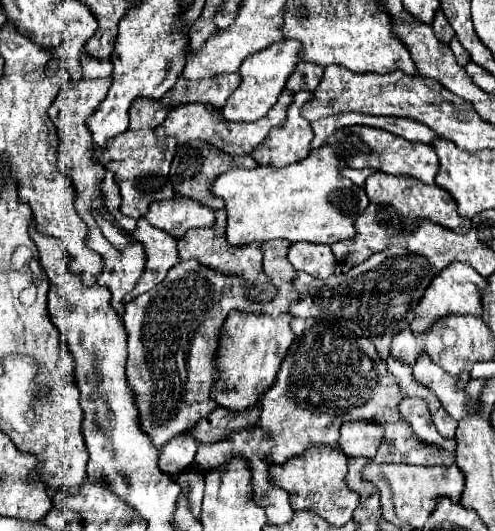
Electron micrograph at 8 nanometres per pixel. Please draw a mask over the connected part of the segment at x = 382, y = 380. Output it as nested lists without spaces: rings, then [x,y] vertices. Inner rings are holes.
[[[293,317],[293,327],[297,331],[297,339],[291,345],[289,353],[285,355],[281,369],[277,373],[277,379],[265,395],[261,395],[259,405],[261,405],[261,421],[257,423],[263,429],[269,429],[273,439],[277,441],[277,447],[271,453],[271,463],[279,465],[285,463],[287,459],[293,459],[297,455],[303,455],[309,445],[313,443],[325,443],[325,445],[337,445],[339,437],[339,427],[345,421],[367,421],[367,423],[377,423],[385,427],[385,437],[377,449],[377,455],[373,461],[377,463],[409,463],[409,465],[453,465],[455,463],[455,453],[447,453],[441,447],[425,447],[421,441],[417,441],[409,429],[409,425],[401,419],[397,413],[397,405],[401,401],[399,395],[399,385],[395,377],[387,371],[385,363],[379,359],[375,345],[369,341],[369,351],[359,351],[357,341],[341,341],[335,335],[325,335],[323,329],[319,329],[315,319],[301,319]],[[363,359],[373,359],[371,369],[363,371]],[[345,373],[355,373],[355,385],[345,377]]]

